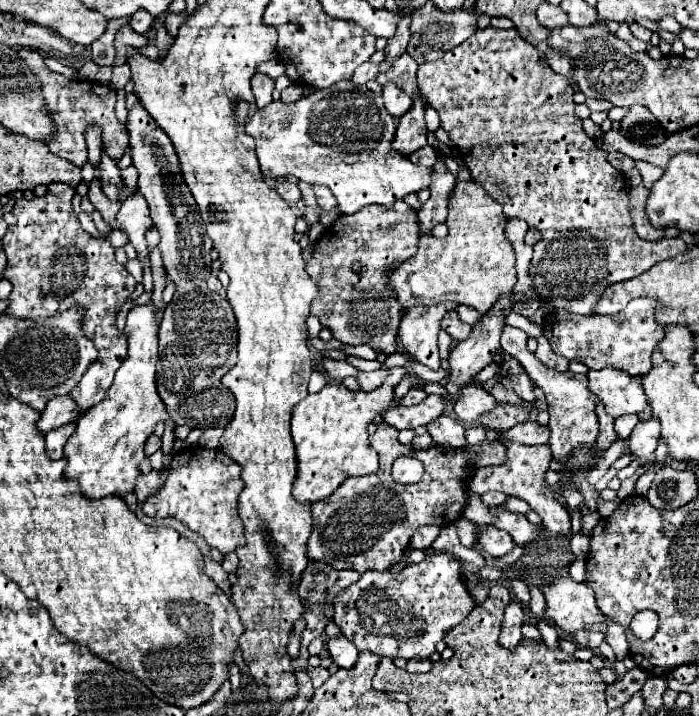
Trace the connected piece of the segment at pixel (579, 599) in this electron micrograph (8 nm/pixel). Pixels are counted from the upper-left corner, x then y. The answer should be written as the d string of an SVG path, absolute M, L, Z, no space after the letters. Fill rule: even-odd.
M568 576L542 584L540 588L546 598L546 616L558 632L574 634L576 630L604 622L596 606L596 594L586 582L574 582Z

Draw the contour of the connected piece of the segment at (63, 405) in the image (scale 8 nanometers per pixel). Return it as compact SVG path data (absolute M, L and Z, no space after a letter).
M56 396L46 404L46 410L42 412L36 426L40 432L50 432L78 420L78 416L80 416L80 406L70 396Z

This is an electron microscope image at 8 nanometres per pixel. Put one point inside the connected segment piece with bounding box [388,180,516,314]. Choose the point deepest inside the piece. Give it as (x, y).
(474, 264)

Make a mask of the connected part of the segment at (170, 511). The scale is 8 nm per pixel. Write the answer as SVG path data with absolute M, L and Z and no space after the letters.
M194 448L178 452L172 460L172 470L166 486L146 498L142 510L150 518L176 518L190 530L198 532L212 548L230 554L244 544L244 524L238 516L238 496L244 488L240 480L240 464L220 450Z

